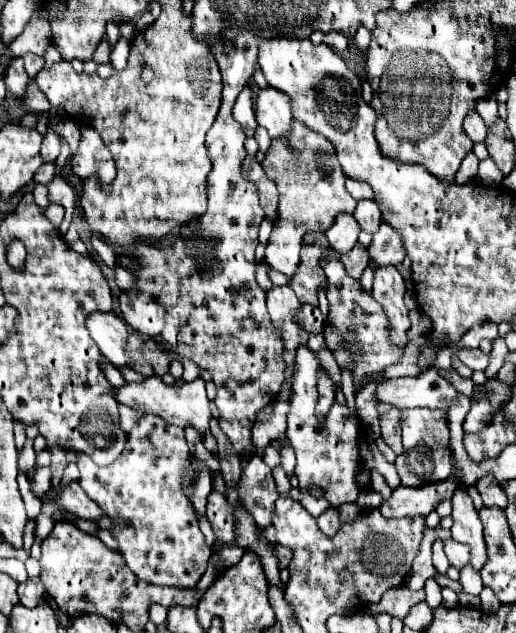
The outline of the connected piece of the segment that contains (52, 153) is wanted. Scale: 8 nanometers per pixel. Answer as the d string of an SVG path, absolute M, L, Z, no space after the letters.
M48 126L46 134L42 138L42 150L40 150L44 162L54 162L58 158L58 154L60 154L60 148L62 148L60 134L52 126Z

